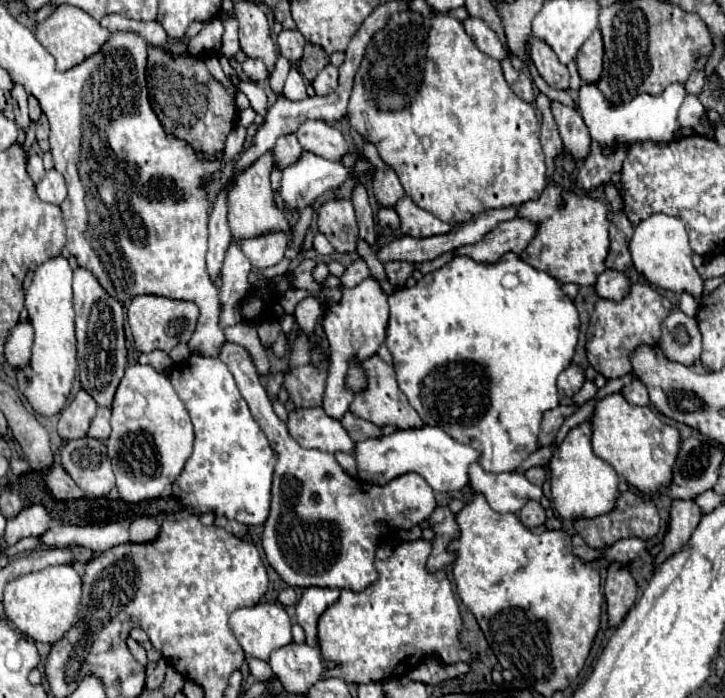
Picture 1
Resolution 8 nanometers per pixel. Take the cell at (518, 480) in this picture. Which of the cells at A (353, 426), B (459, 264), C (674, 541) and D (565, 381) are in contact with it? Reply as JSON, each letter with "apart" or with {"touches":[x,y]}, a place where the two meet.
{"A":"apart","B":{"touches":[493,472]},"C":"apart","D":"apart"}

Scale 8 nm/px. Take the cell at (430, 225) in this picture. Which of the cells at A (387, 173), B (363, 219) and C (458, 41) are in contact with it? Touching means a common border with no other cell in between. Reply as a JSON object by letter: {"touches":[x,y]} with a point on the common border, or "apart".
{"A":{"touches":[398,200]},"B":"apart","C":{"touches":[428,210]}}

